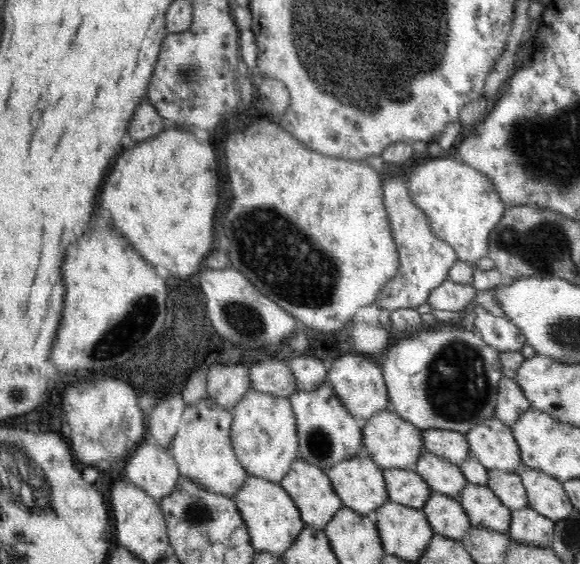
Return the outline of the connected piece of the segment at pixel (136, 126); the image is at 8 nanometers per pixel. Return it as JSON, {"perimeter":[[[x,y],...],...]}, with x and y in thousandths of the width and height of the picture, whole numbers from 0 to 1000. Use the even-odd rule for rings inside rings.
{"perimeter":[[[253,170],[245,172],[221,222],[219,239],[224,254],[245,252],[272,241],[290,222],[271,193],[257,181]]]}

